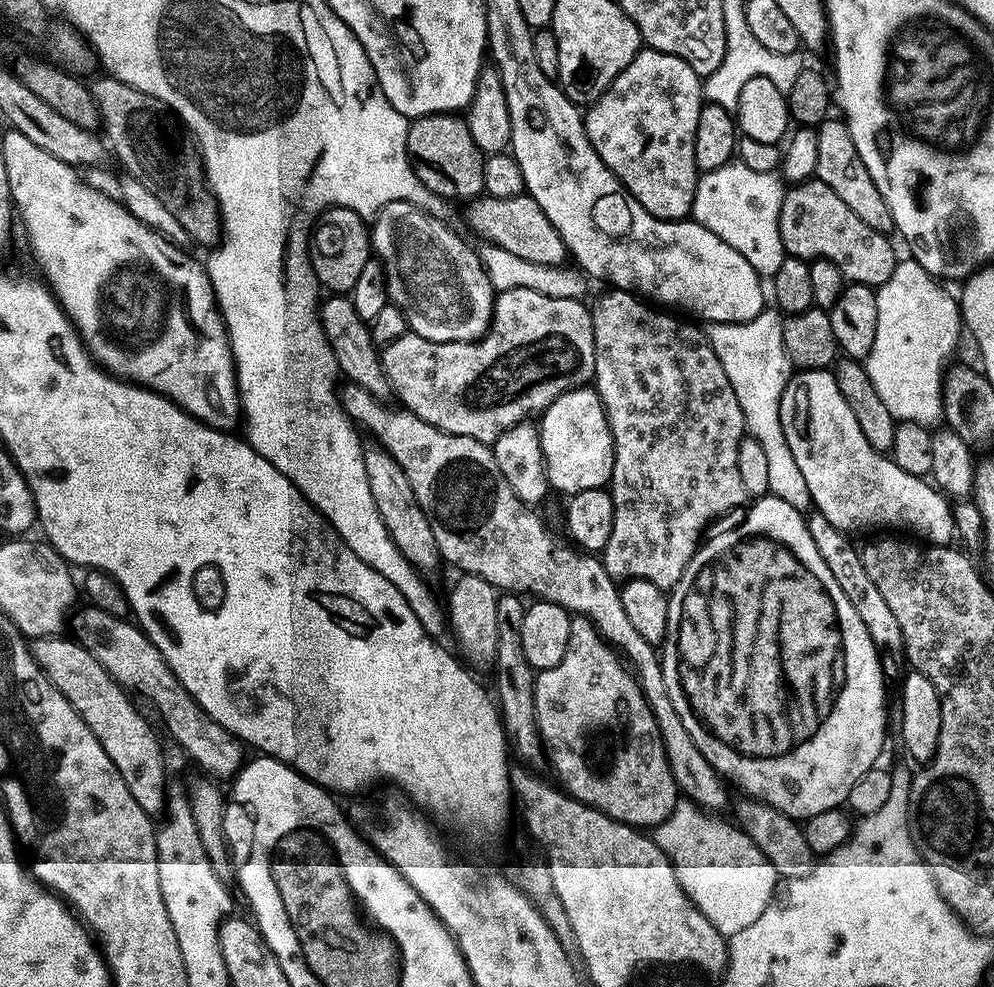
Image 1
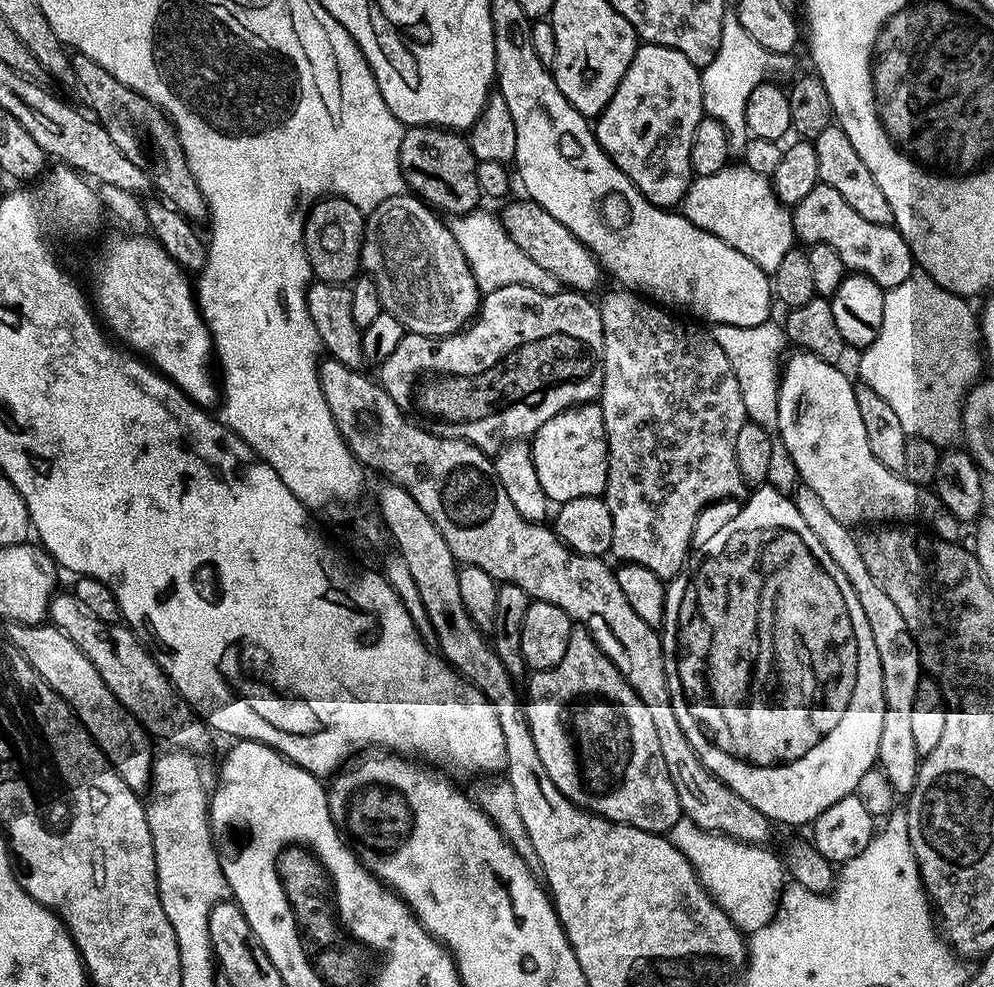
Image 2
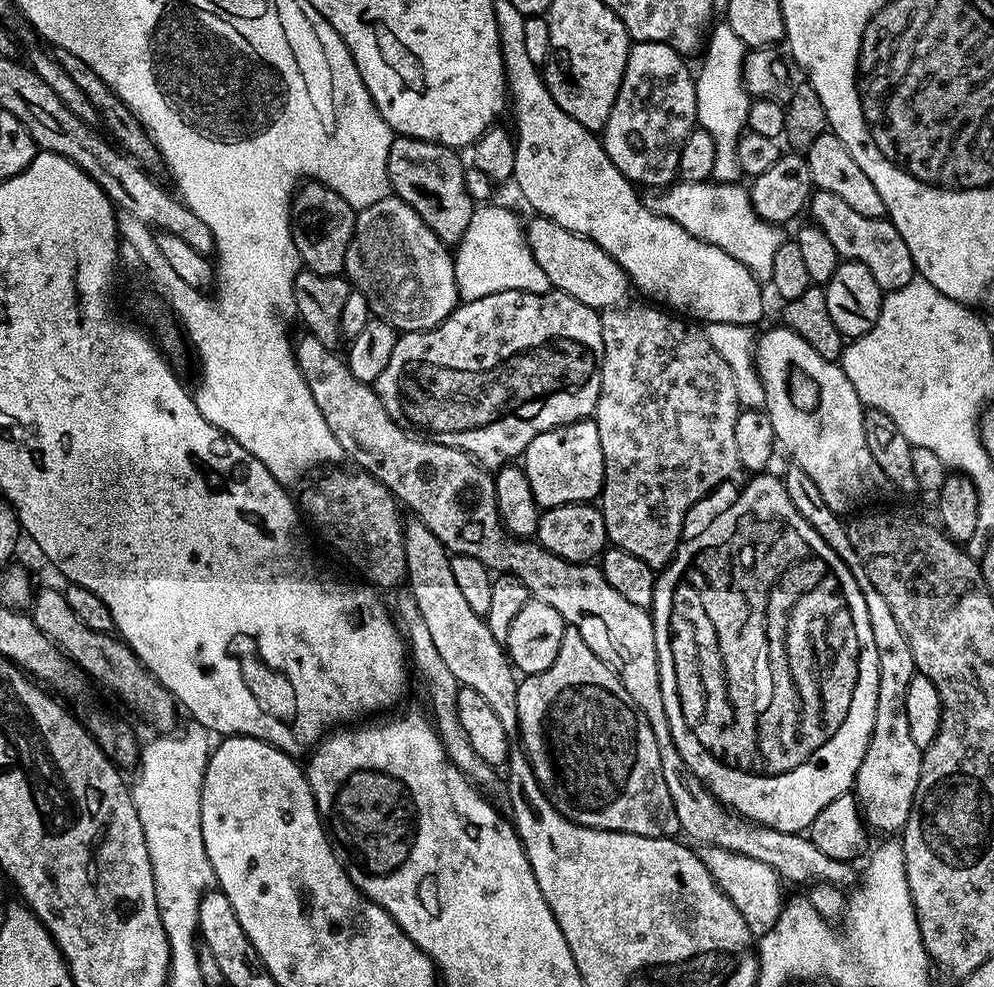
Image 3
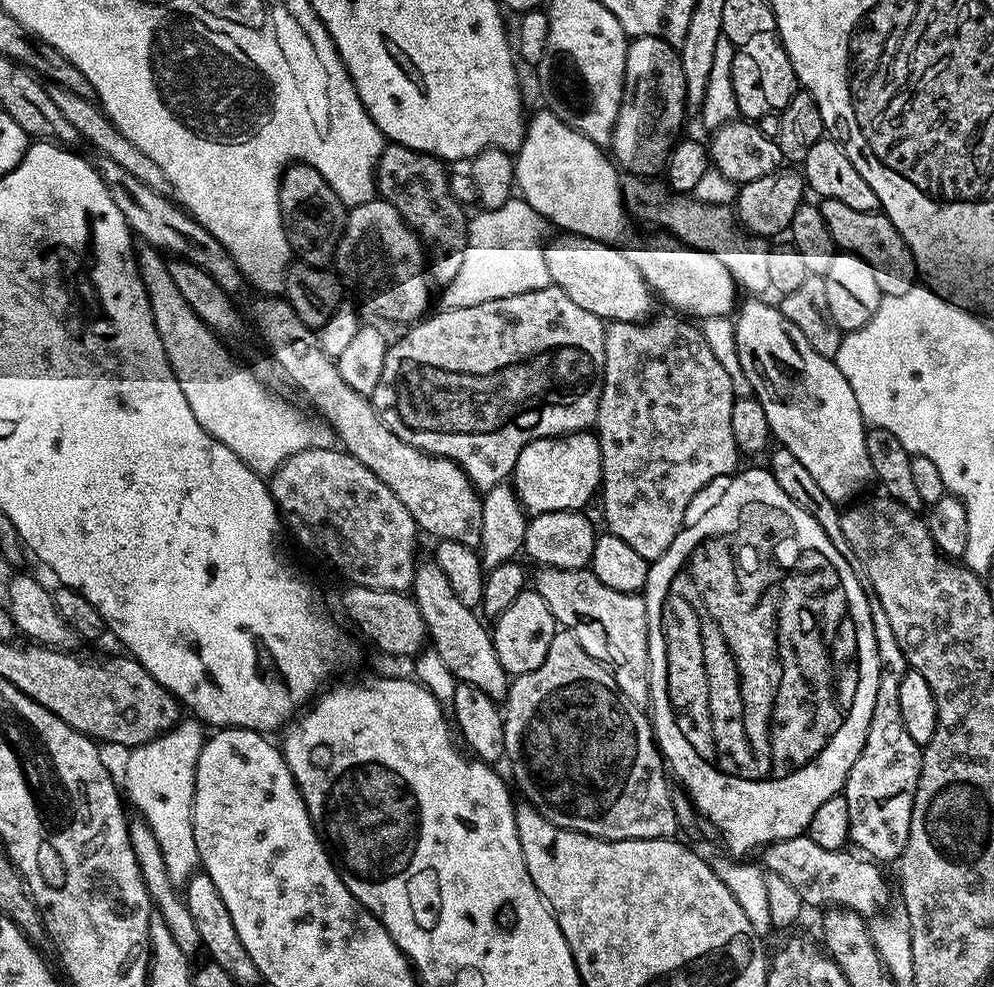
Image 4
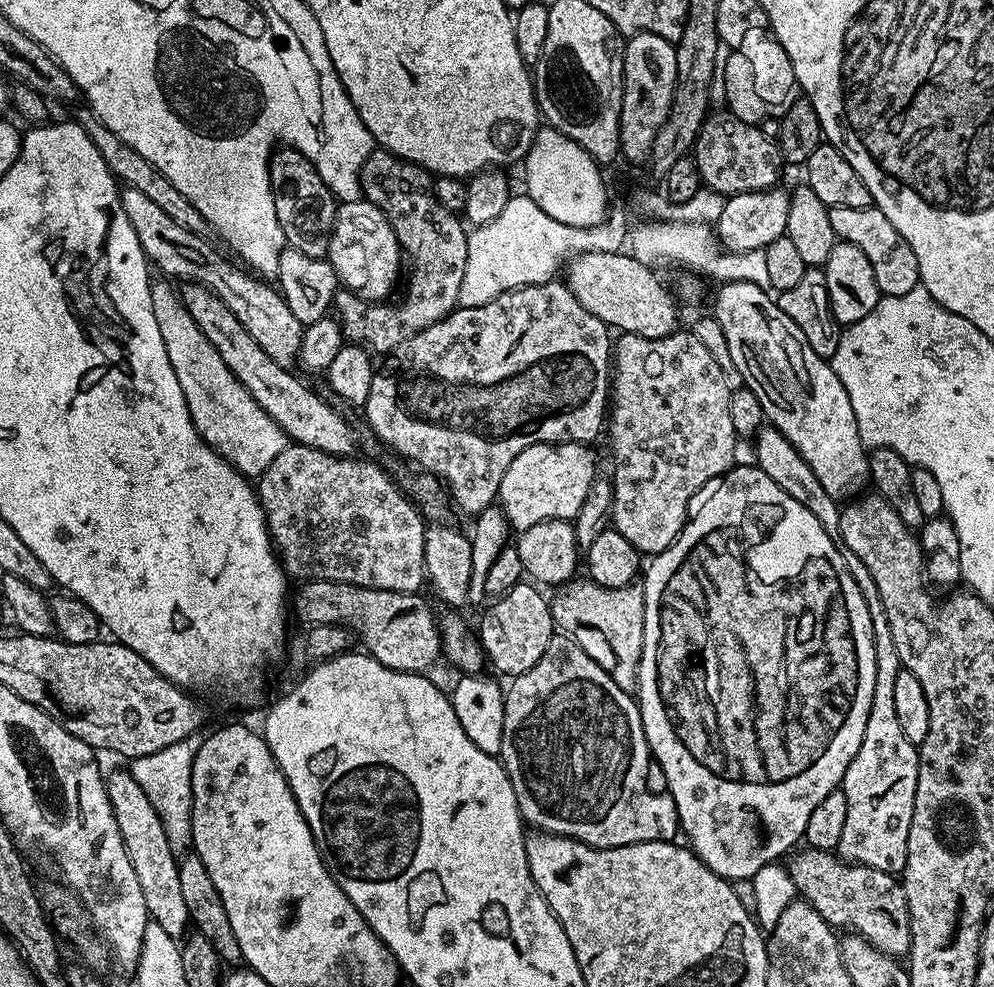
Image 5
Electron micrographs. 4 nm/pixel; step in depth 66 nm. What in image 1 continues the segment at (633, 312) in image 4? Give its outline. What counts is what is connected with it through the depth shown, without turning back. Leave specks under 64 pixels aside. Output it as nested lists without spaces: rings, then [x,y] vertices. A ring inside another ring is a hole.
[[[521,194],[512,197],[485,195],[483,198],[473,199],[467,208],[468,224],[484,237],[482,239],[506,249],[510,254],[518,254],[518,258],[526,258],[526,262],[551,268],[563,265],[569,259],[570,250],[562,242],[556,225],[550,222],[550,218],[538,206],[538,202],[534,202],[532,195]]]

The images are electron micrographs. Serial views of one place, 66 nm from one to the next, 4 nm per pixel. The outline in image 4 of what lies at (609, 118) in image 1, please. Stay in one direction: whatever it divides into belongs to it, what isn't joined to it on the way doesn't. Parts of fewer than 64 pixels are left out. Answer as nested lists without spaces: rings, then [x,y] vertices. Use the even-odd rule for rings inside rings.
[[[653,36],[635,37],[628,45],[624,93],[618,110],[618,118],[614,122],[610,145],[610,152],[615,163],[625,173],[645,178],[655,177],[652,176],[655,172],[656,175],[663,173],[664,165],[668,163],[668,155],[672,152],[672,146],[681,135],[680,127],[684,124],[684,112],[686,113],[685,98],[686,82],[682,78],[682,66],[677,49],[665,40],[659,40]]]

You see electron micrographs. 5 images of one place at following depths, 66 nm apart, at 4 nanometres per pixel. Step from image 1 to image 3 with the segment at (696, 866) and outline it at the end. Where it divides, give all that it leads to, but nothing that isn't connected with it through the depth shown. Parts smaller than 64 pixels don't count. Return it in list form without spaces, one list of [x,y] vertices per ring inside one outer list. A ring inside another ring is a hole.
[[[703,847],[698,855],[723,892],[734,906],[737,906],[738,912],[746,918],[746,924],[753,937],[764,936],[774,928],[782,907],[782,899],[780,900],[782,882],[770,866],[764,862],[755,861],[754,858],[739,855],[737,852],[722,850],[721,847]]]

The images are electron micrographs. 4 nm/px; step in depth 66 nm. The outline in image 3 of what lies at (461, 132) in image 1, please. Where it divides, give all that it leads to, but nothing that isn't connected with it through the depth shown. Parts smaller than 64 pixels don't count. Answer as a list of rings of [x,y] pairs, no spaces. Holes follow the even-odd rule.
[[[397,135],[389,148],[388,176],[391,184],[391,191],[406,202],[430,226],[436,237],[447,246],[459,244],[462,234],[466,234],[466,226],[470,226],[470,218],[474,201],[467,193],[464,185],[465,162],[460,161],[461,153],[454,148],[447,148],[434,142],[426,142],[418,138]]]

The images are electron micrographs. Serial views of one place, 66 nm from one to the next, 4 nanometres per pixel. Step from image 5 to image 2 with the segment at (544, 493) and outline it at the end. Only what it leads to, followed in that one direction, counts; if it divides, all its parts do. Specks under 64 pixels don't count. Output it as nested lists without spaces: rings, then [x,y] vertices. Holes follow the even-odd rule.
[[[597,403],[582,405],[582,412],[578,414],[558,413],[543,423],[530,445],[540,486],[551,503],[561,504],[578,497],[603,495],[608,481],[608,441]]]

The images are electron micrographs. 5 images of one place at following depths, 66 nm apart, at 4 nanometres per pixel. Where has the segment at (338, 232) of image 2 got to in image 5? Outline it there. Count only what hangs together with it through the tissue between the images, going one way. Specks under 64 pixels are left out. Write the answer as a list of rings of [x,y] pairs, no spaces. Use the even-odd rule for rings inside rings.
[[[280,146],[269,158],[269,180],[273,190],[274,211],[282,228],[284,243],[312,258],[325,259],[328,255],[332,227],[338,205],[337,198],[327,188],[321,174],[298,149]]]

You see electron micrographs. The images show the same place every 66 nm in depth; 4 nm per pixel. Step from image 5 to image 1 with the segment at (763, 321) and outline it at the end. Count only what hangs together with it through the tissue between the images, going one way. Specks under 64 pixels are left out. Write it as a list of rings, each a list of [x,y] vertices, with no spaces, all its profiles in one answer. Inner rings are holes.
[[[823,368],[797,371],[789,379],[780,399],[780,417],[788,456],[798,462],[798,470],[802,470],[802,478],[810,489],[811,507],[820,512],[830,526],[845,534],[860,532],[863,528],[892,527],[900,532],[909,532],[912,535],[909,537],[932,546],[948,546],[957,539],[956,514],[949,497],[925,477],[906,474],[902,466],[893,462],[891,455],[876,452],[874,446],[866,442],[862,429],[858,427],[858,418],[854,418],[854,410],[850,410],[850,404],[842,398],[831,371]]]

